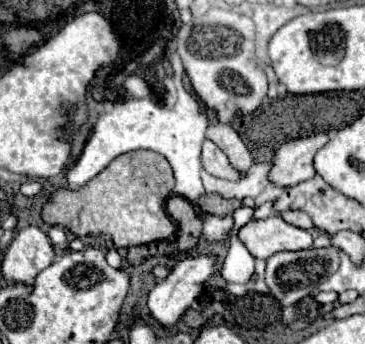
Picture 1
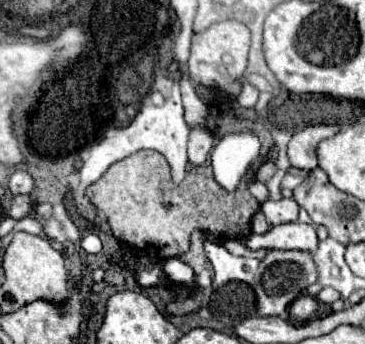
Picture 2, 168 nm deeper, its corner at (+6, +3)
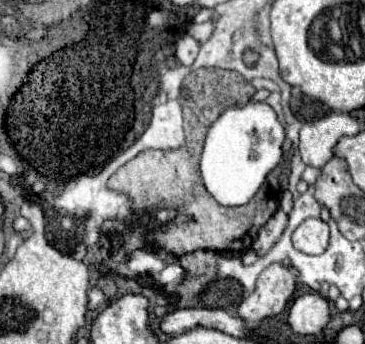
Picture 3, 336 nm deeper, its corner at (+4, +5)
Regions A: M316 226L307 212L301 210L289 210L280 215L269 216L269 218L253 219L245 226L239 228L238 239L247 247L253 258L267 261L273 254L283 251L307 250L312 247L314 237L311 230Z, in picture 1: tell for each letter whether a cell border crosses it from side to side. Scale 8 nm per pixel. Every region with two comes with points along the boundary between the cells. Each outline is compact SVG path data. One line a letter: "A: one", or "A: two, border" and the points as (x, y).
A: two, border (279, 215), (288, 223), (310, 231)

